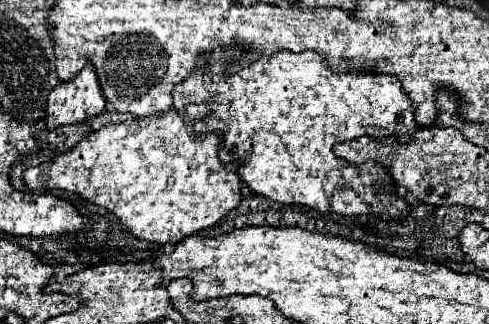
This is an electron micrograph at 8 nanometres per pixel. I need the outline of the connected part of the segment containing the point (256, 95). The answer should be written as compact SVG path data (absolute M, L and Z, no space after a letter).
M214 50L208 58L208 68L194 70L184 82L180 82L174 94L174 108L182 110L188 104L208 104L212 114L202 122L202 134L207 126L219 124L222 132L220 162L238 164L238 176L248 184L250 192L264 196L280 204L298 204L314 208L322 214L334 212L340 216L362 216L376 214L382 220L404 220L410 214L410 204L396 190L390 190L392 176L378 162L366 162L362 166L352 166L338 160L334 154L336 142L354 140L358 136L370 136L374 140L394 136L398 142L410 142L418 124L414 120L414 106L400 82L394 76L370 74L370 72L348 72L336 74L326 66L326 60L314 52L288 52L282 50L274 56L260 58L254 66L246 66L232 76L222 76L222 62L230 62L234 50Z

